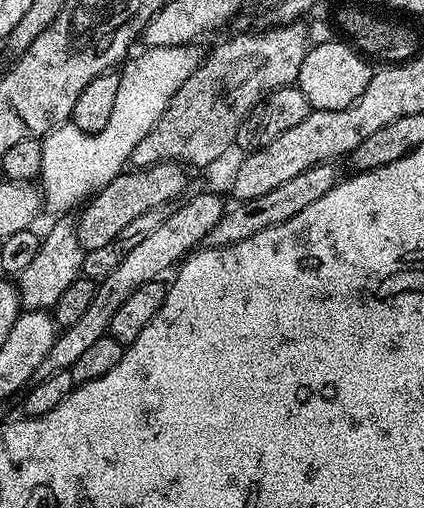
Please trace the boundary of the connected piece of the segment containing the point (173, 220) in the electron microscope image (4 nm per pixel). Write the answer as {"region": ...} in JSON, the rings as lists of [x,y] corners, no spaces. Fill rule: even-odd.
{"region":[[[204,191],[201,195],[190,195],[187,196],[188,203],[181,202],[175,208],[177,211],[173,215],[166,216],[157,227],[150,228],[105,273],[104,280],[96,283],[94,301],[90,301],[90,306],[86,309],[86,313],[82,313],[79,321],[74,321],[74,325],[70,325],[57,334],[50,353],[46,353],[42,365],[38,365],[36,379],[45,379],[59,371],[71,371],[74,361],[78,361],[78,357],[82,357],[84,350],[88,346],[94,345],[94,341],[98,341],[108,334],[108,326],[110,321],[114,321],[114,313],[118,313],[118,308],[128,300],[130,293],[134,293],[134,289],[142,289],[142,285],[157,282],[163,271],[170,270],[169,272],[171,272],[181,260],[207,240],[214,225],[218,225],[218,221],[223,217],[226,203],[223,203],[212,191]]]}

